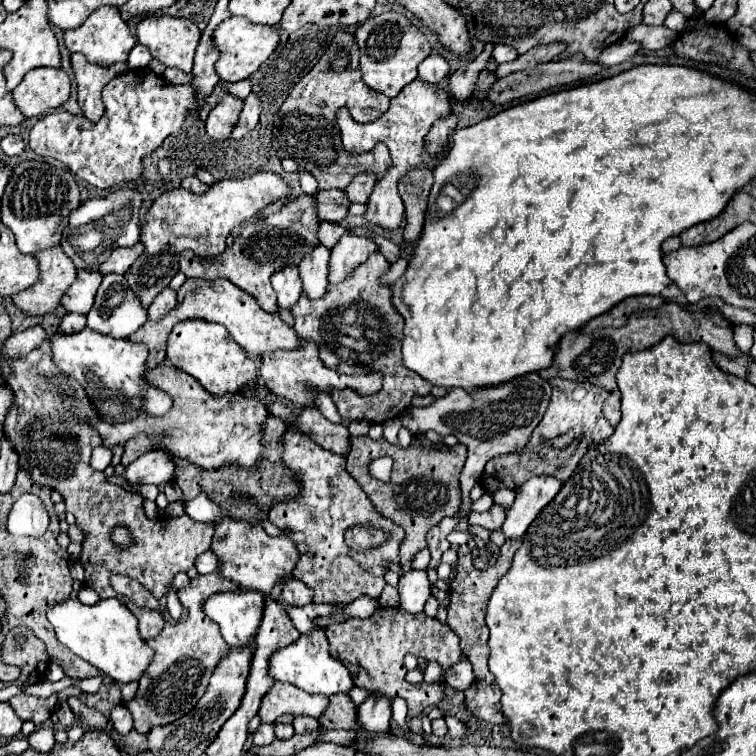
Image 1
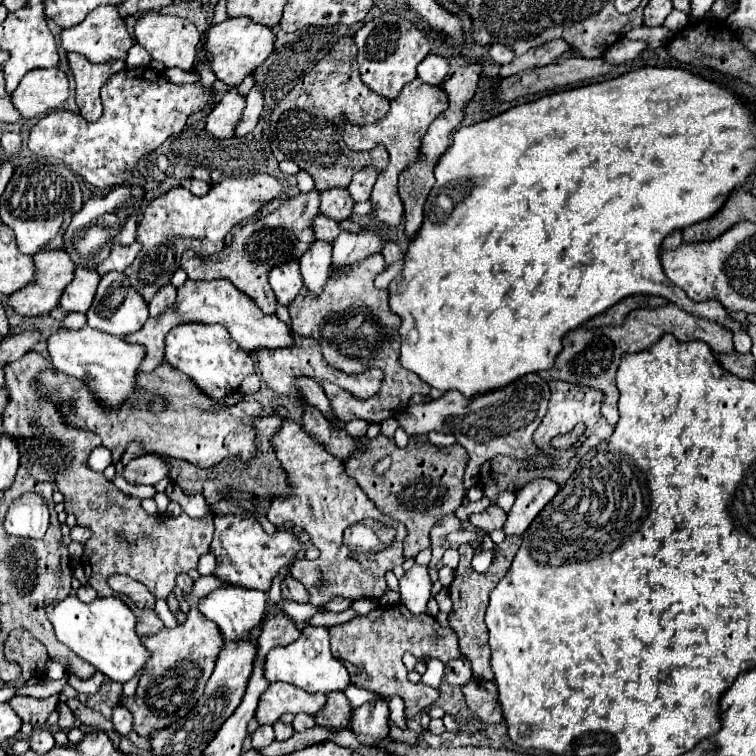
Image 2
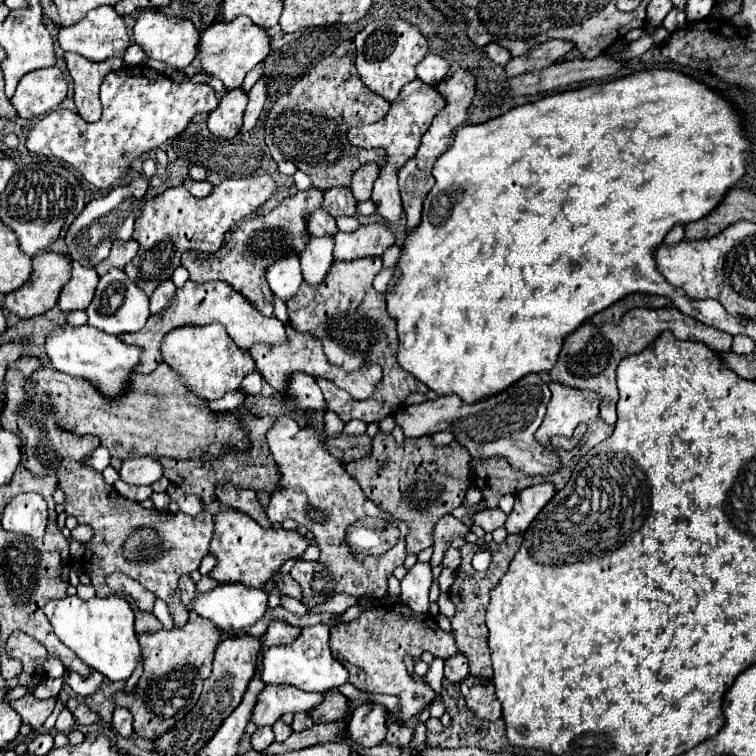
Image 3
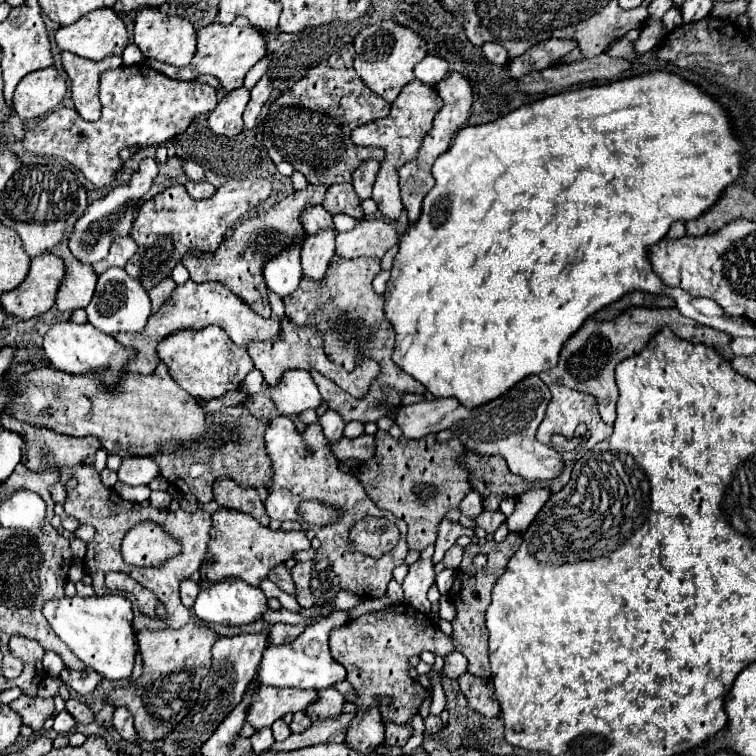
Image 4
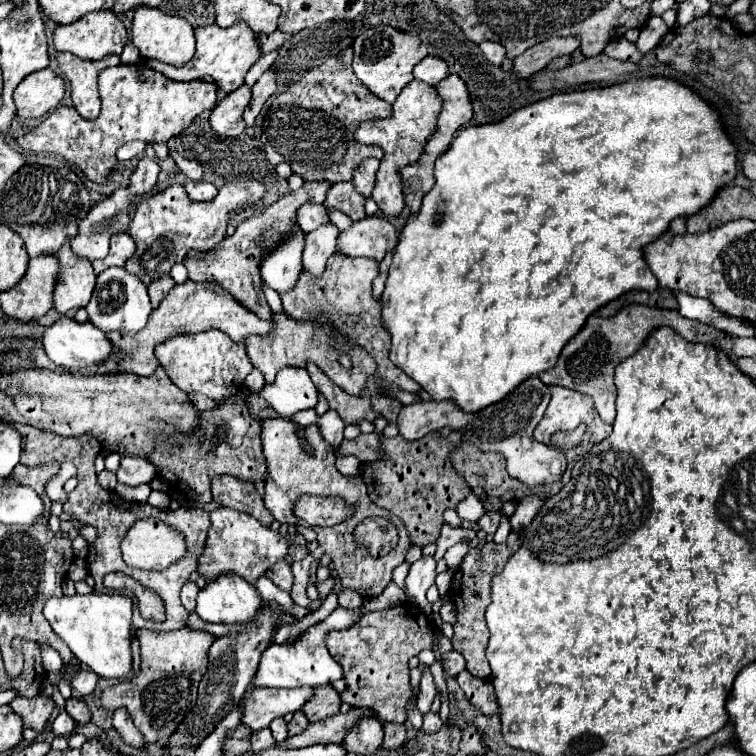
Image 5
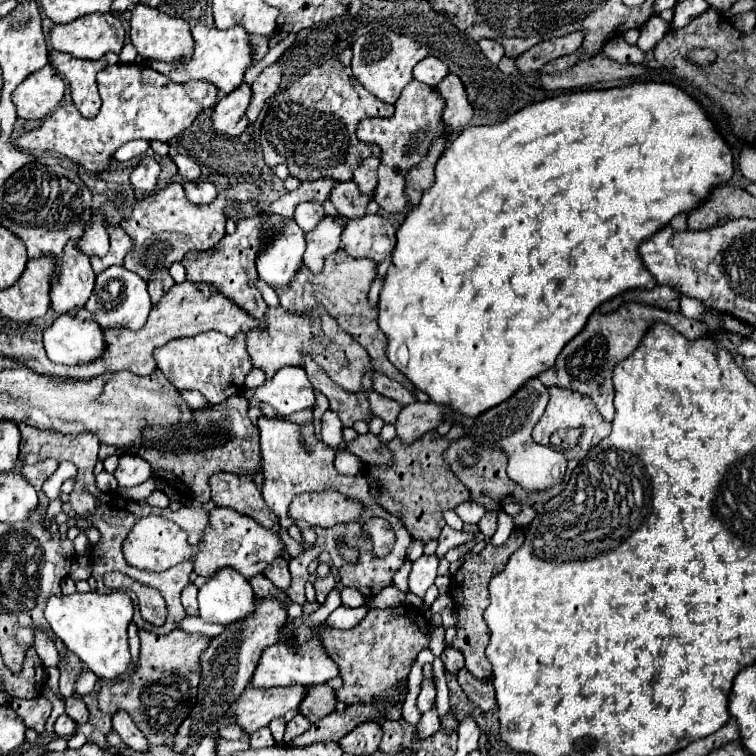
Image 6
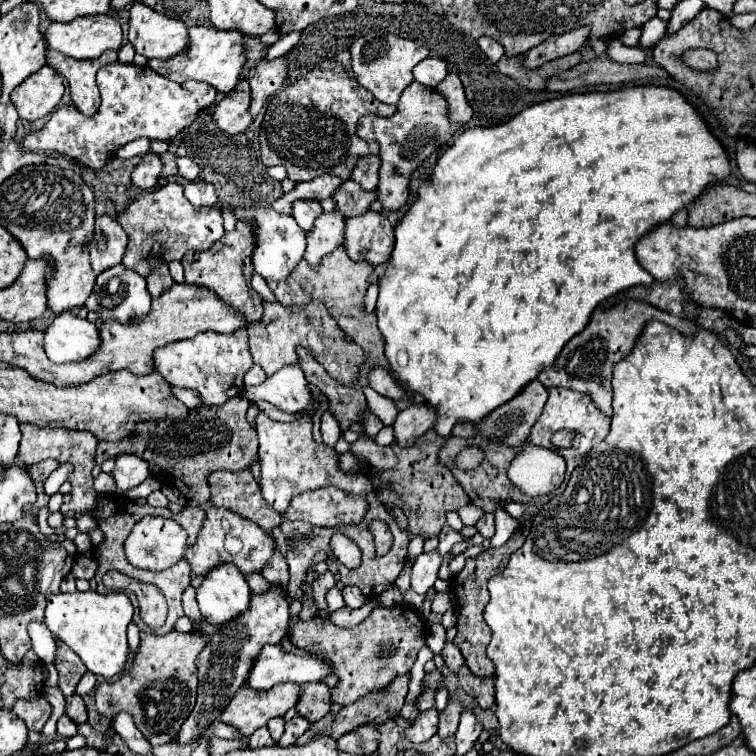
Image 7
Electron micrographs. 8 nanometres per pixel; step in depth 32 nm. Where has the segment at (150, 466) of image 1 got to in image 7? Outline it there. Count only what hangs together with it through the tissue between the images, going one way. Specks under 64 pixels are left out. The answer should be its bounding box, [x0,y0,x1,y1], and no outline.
[112,454,150,494]

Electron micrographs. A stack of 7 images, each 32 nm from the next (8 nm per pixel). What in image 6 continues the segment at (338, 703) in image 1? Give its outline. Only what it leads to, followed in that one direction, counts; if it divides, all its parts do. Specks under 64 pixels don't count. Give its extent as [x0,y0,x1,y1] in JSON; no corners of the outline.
[300,684,336,720]

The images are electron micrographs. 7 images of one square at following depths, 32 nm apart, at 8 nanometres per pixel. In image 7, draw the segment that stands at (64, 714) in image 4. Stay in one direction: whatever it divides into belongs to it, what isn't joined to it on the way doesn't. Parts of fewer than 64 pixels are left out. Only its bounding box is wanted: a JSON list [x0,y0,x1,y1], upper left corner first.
[56,714,78,738]

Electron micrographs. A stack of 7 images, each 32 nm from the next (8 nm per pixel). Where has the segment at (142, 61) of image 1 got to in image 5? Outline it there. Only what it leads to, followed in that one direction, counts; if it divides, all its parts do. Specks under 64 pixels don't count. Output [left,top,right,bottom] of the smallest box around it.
[120,44,140,64]

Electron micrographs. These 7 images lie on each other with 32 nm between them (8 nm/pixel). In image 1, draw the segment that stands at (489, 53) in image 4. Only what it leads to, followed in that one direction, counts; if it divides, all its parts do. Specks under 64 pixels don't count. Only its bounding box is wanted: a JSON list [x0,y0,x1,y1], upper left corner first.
[492,44,518,62]

